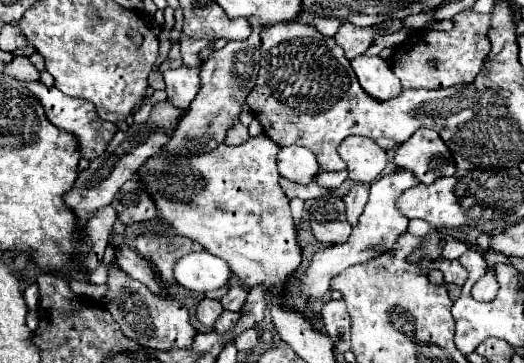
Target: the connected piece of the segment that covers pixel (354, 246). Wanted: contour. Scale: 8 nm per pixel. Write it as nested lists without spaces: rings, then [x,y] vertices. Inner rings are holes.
[[[400,169],[400,171],[394,171],[382,179],[378,179],[372,187],[370,187],[370,199],[364,207],[364,213],[360,215],[360,221],[358,221],[358,227],[354,227],[354,231],[350,233],[348,241],[342,243],[342,245],[332,245],[332,247],[326,247],[324,251],[316,253],[312,257],[312,263],[306,271],[306,277],[304,277],[304,293],[308,299],[322,299],[328,289],[330,289],[330,279],[334,275],[338,275],[340,271],[344,271],[346,267],[350,265],[356,265],[356,263],[362,263],[366,259],[374,259],[378,255],[382,255],[382,243],[386,243],[386,247],[390,247],[390,243],[396,243],[396,239],[406,231],[408,227],[408,219],[396,209],[396,199],[410,187],[414,187],[418,181],[416,177],[406,171],[406,169]]]

